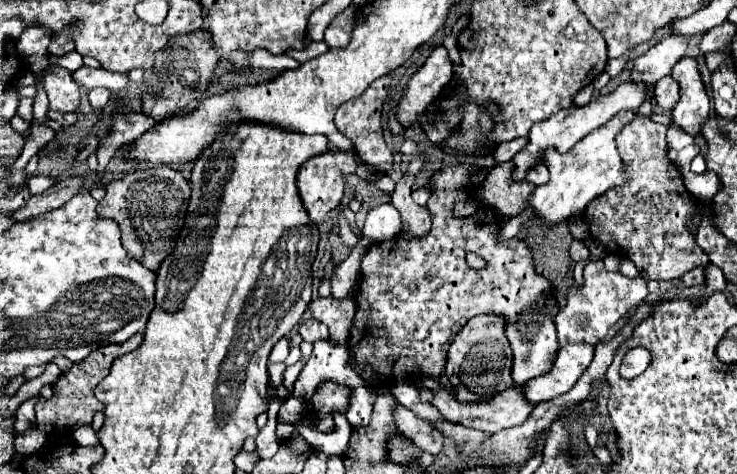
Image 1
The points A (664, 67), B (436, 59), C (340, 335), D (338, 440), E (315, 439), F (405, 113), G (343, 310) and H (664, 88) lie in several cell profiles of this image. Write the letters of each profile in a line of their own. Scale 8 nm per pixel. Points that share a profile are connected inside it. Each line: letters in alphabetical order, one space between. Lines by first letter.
A
B F
C G
D E
H

